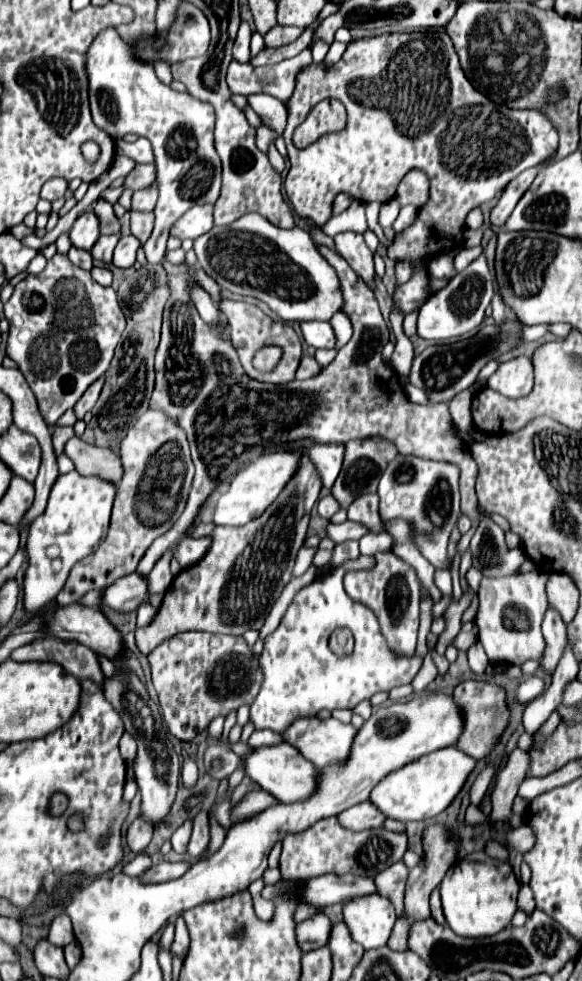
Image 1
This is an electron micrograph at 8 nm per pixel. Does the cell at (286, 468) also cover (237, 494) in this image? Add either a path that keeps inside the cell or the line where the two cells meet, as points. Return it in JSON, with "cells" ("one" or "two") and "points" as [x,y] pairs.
{"cells":"one","points":[[286,469]]}

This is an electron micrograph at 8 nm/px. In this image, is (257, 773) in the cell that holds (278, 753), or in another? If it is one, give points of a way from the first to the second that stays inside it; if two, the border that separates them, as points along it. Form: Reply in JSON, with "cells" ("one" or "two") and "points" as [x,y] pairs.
{"cells":"one","points":[[260,763]]}

